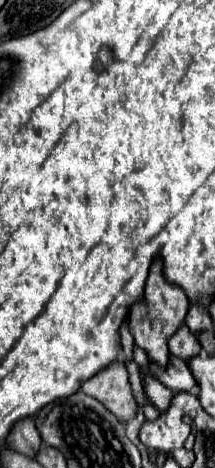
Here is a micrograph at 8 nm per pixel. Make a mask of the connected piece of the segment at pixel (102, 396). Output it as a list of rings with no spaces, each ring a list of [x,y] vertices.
[[[122,360],[110,364],[90,380],[82,384],[82,392],[94,396],[102,402],[122,424],[136,416],[136,400],[132,396],[132,388],[128,382],[126,364]]]

